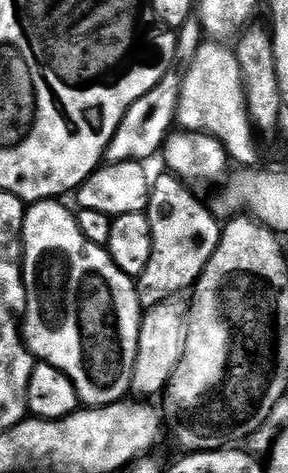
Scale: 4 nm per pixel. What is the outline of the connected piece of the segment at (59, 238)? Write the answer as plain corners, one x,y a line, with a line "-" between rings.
58,199
36,200
24,211
21,267
27,291
21,335
28,352
36,361
64,372
87,408
104,408
124,399
131,392
133,362
137,362
137,342
145,311
139,303
136,281
115,265
104,245
89,242
81,234
76,213

